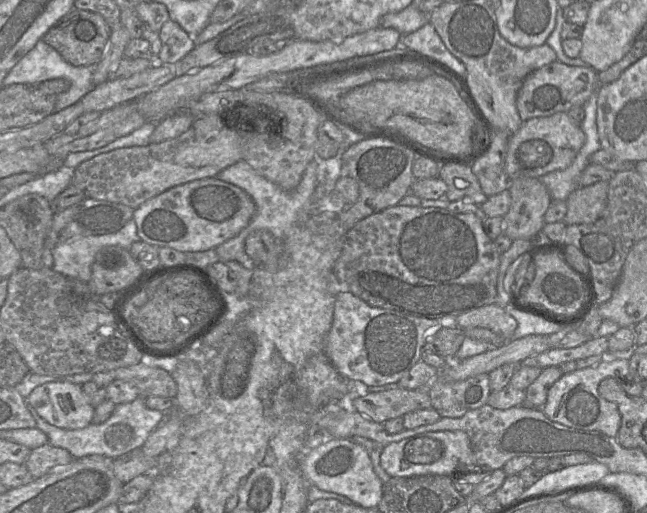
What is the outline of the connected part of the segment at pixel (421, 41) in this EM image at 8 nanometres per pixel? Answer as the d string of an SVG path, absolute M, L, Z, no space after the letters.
M427 23L415 32L403 35L401 45L413 52L430 56L442 62L461 77L466 75L465 65L447 49L431 23Z

